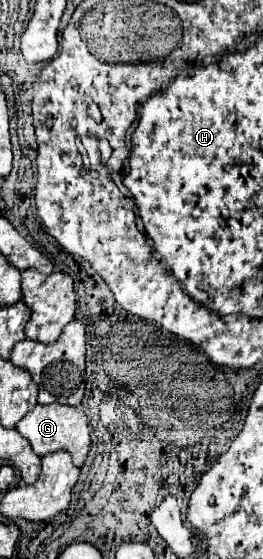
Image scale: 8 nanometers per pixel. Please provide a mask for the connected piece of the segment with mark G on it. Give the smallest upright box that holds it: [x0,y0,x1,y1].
[16,403,90,467]

